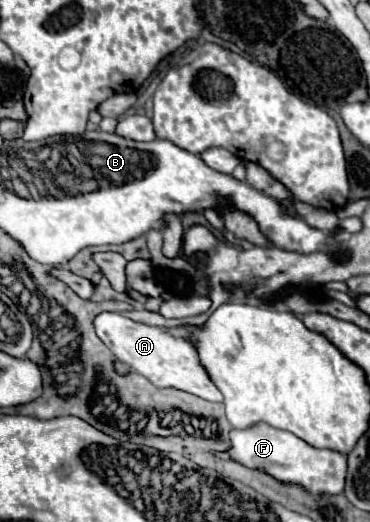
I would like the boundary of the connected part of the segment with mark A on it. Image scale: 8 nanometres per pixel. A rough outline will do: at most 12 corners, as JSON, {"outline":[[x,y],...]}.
{"outline":[[117,312],[95,334],[157,388],[209,402],[221,392],[193,344]]}

